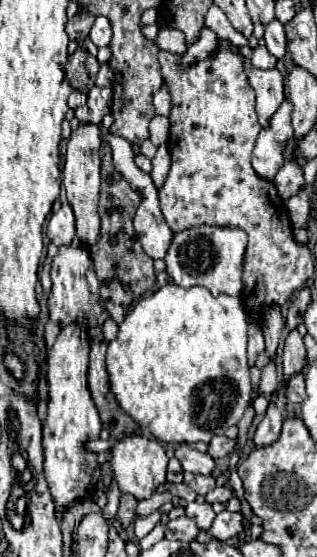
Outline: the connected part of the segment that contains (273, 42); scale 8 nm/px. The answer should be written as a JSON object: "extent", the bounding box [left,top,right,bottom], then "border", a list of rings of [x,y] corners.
{"extent":[263,20,287,60],"border":[[[279,20],[269,22],[265,26],[265,36],[263,38],[265,38],[265,44],[267,44],[269,52],[281,60],[285,56],[285,48],[287,48],[287,38],[285,38],[283,24]]]}

